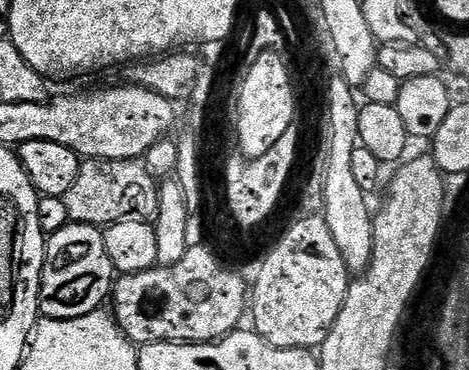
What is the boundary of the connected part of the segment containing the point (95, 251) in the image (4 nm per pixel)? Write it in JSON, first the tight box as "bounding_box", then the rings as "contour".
{"bounding_box":[40,222,116,320],"contour":[[[68,222],[59,231],[52,233],[46,241],[45,264],[41,275],[40,315],[49,320],[74,320],[75,318],[83,317],[84,314],[98,311],[104,305],[102,304],[103,300],[105,299],[106,301],[112,293],[116,274],[116,268],[110,260],[110,255],[107,254],[104,231],[96,225]]]}

